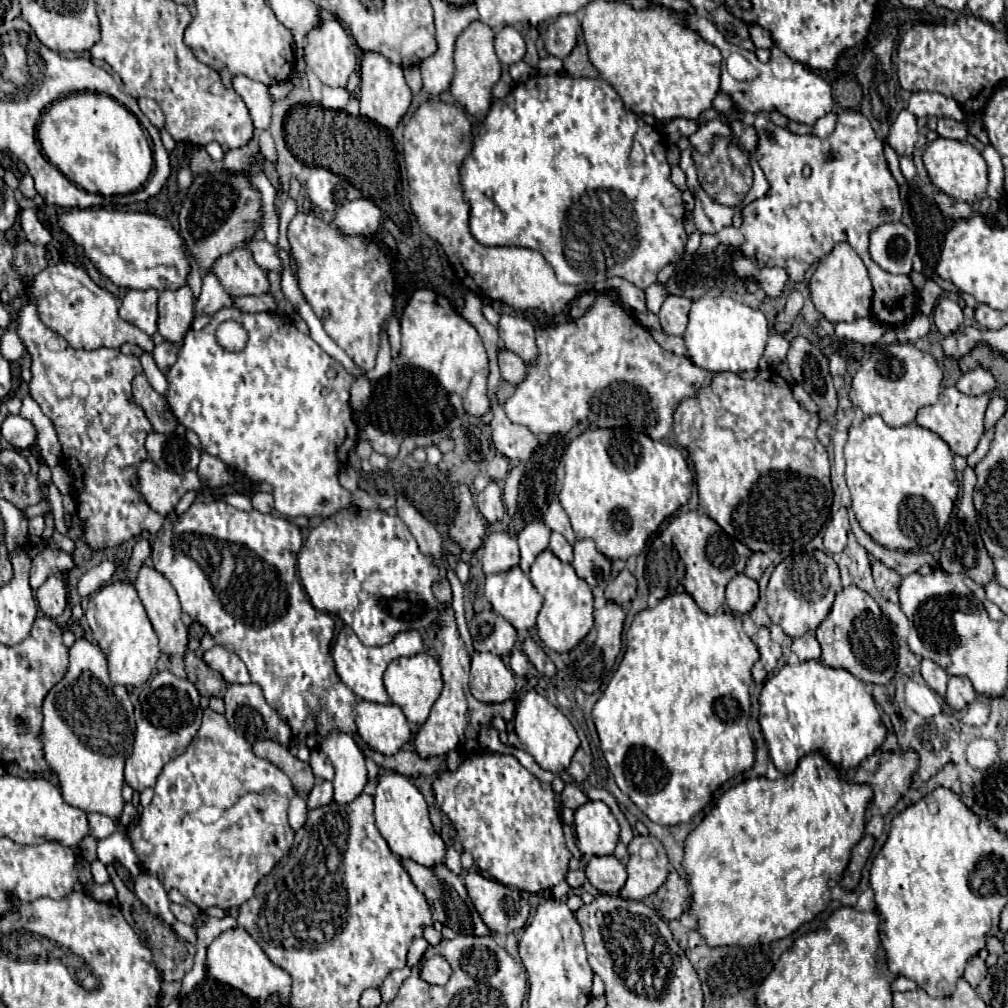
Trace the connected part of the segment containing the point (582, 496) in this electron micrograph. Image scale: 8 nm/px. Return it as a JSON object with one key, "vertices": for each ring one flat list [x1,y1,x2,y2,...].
{"vertices":[[592,427,570,441,560,465,556,467,554,491,568,513,578,539,594,539,600,553,608,555,610,559,626,561,630,555,638,555,644,549,646,539,666,517,688,503,692,481,694,477,686,459,672,445,654,441,648,435,636,431]]}

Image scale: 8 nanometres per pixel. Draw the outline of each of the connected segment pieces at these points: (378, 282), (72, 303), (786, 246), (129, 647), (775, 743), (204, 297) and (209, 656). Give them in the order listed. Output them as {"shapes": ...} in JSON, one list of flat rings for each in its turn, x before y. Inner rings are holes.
{"shapes":[[[296,213,290,221,288,241,298,263,300,291,322,321,324,331,364,373,372,371,382,325,394,315,394,277,388,251,376,237,344,237,336,227,304,213]],[[72,263,50,265,32,279,28,293,34,297,40,321,44,321,48,329,66,337,66,341,74,349,92,351,100,347,122,347,124,343,134,343,148,353,152,353,154,349,152,337,122,321,118,317,120,301,112,297,106,289,94,285,82,267,74,267]],[[840,111,838,119,836,119,834,133,820,139,816,135,796,135,788,129,774,125,764,113,758,113,756,121,754,121,754,129,758,131,756,159,770,183,770,195,748,203,742,209,742,213,744,213,742,225,738,229,724,227,714,237,716,243,732,245,738,251,742,251,746,257,756,259,760,265,782,267,794,283,802,283,804,275,812,267,812,263,826,257,838,241,848,241,856,249,856,253,860,255,864,265,868,267,868,273,870,273,870,279,874,285,872,317,878,323,890,325,890,327,908,323,912,319,912,315,916,313,916,303,918,303,918,295,916,295,916,289,914,289,910,277,886,273,870,259,870,253,868,253,868,233,882,223,900,221,900,215,902,215,898,183,894,181,894,177,888,171,888,165,882,155,882,143,876,139,874,129,870,127,870,121,860,111],[828,151,834,153,834,159,830,159,830,161,826,161,826,157,824,157],[804,165,812,167,814,181,812,181,812,175,802,177]],[[112,581,90,595,84,611,94,639,104,649,108,659,108,671,114,683,124,687,138,687,146,683,160,657,156,633,144,613,142,601,136,597,136,589,128,581]],[[802,661,802,663,798,663,798,665,784,665,774,677,770,677,770,679,764,683,758,701,760,701,760,717,758,717,758,723,760,723,760,727,762,727,762,735,764,735,764,741,766,741,766,745,768,745,768,755,770,755,772,763,776,765,776,769,778,769,780,773,792,773,792,771,796,769,800,757,804,757,804,755,810,753,810,751,820,751,822,755,826,755,826,757,828,757,836,767,840,767,840,769,856,769,856,767,860,765,860,761,866,759,868,755,872,755,872,753,882,745,882,741,886,739,886,727,882,725,880,713,878,713,878,709,876,709,876,703,874,703,872,695,864,689,864,683,862,683,860,679,852,677,846,669,832,669,832,667,822,665,820,661]],[[208,273,202,283,202,293,196,301,196,315,214,315,228,305,232,305,232,297,220,285,218,277,214,273]],[[212,647,202,655,202,661,216,673,224,677,226,683,250,683,250,675,246,665,224,647]]]}

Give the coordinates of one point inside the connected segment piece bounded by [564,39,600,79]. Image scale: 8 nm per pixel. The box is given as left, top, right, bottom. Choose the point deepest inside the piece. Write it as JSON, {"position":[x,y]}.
{"position":[576,64]}

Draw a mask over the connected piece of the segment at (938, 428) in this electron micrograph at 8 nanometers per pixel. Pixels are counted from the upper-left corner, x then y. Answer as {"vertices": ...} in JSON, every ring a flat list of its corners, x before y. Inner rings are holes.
{"vertices":[[946,387,942,393,940,393,940,399,936,405,930,405,930,407,922,407,918,417,916,417,916,423,920,427,926,427,930,431,934,431,936,435,940,435,948,447,952,449,954,455,960,455,960,457,968,457,982,433,984,433,984,413,986,413,986,407,992,399,992,393,984,393,984,395,978,395,978,397,968,397,964,393,960,393,956,387]]}

